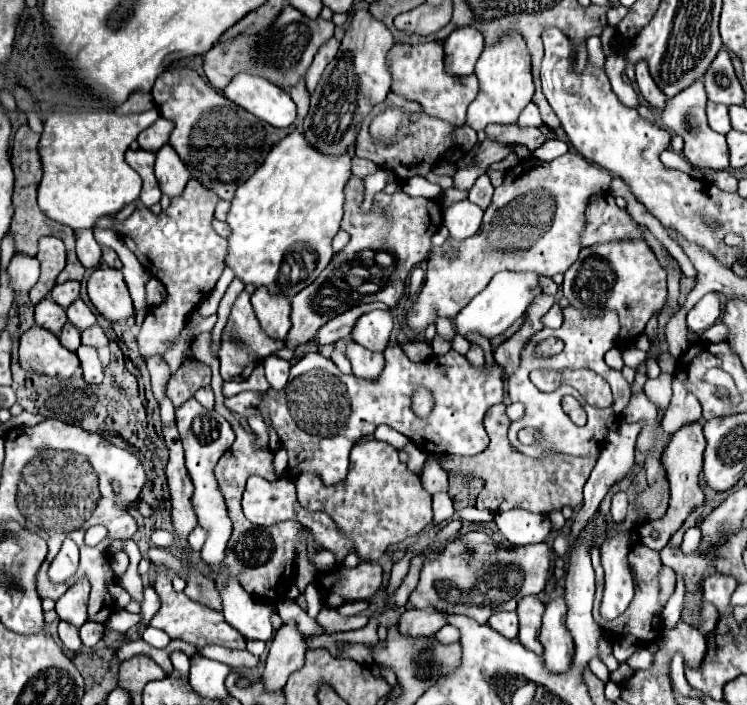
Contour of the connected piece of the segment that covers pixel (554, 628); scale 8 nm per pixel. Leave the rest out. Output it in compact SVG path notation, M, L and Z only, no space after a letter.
M554 598L544 612L540 642L544 646L544 664L550 672L566 672L574 654L574 640L564 624L566 620L564 598Z

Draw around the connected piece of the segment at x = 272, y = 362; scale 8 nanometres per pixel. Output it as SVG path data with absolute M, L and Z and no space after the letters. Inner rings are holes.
M268 356L262 360L264 368L266 368L266 380L270 384L270 388L274 390L282 390L288 382L288 370L290 370L290 362L276 358L276 356Z

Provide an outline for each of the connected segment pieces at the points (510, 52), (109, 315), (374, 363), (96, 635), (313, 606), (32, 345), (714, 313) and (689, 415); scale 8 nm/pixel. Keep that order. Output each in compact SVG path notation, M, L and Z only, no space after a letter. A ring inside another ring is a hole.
M518 32L506 34L500 42L486 46L482 56L476 62L474 70L480 90L474 102L468 106L466 114L466 124L482 130L488 124L516 124L520 112L528 102L532 102L534 96L534 82L532 82L532 72L530 72L530 54L526 50L526 42Z
M96 268L88 278L88 296L96 310L112 324L126 322L130 316L134 316L132 298L122 272L116 268Z
M350 342L346 346L346 356L352 362L352 370L358 378L376 380L380 376L380 372L384 370L384 356L370 352L356 342Z
M86 622L82 628L80 628L80 638L82 638L82 644L84 646L96 646L100 640L102 640L102 634L104 634L104 626L102 624L96 624L96 622Z
M310 583L306 586L303 596L307 603L307 614L315 618L323 607L323 600L316 583Z
M32 326L20 336L18 362L24 370L60 380L68 380L80 366L78 356L66 350L52 332L40 326Z
M710 292L706 294L686 316L688 332L702 334L706 328L710 328L720 318L720 294Z
M676 378L672 380L672 390L674 390L672 402L662 418L662 428L666 434L674 434L682 426L702 420L702 408L700 408L700 402L696 400L696 396L690 394L684 388L684 384L678 382Z

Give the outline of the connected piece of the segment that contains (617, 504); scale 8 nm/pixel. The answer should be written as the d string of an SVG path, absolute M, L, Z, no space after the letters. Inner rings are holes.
M616 492L612 498L612 506L610 506L610 516L616 524L622 524L626 520L626 512L628 512L628 498L626 492Z

